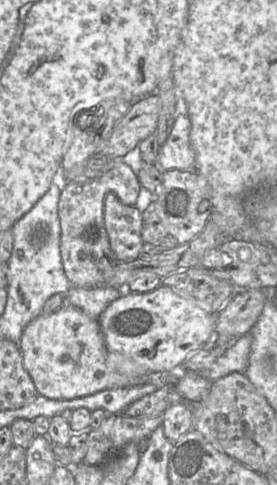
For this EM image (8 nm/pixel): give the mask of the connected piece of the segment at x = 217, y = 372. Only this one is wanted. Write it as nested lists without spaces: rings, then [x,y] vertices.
[[[250,333],[242,335],[236,339],[234,339],[227,350],[223,355],[219,356],[207,369],[202,371],[192,371],[192,372],[200,372],[200,374],[212,381],[220,379],[228,374],[233,372],[244,373],[248,366],[249,356],[251,351],[251,343],[252,337]]]

